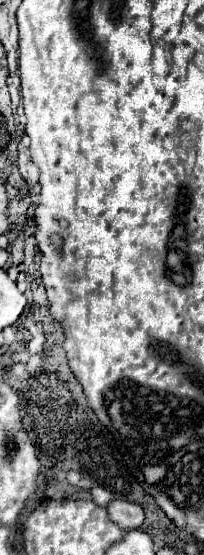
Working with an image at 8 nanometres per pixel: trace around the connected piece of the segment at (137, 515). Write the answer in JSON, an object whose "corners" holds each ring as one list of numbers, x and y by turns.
{"corners":[[110,500,106,504,106,512,112,522,116,522,122,530,140,528,144,522,144,510,128,500]]}

